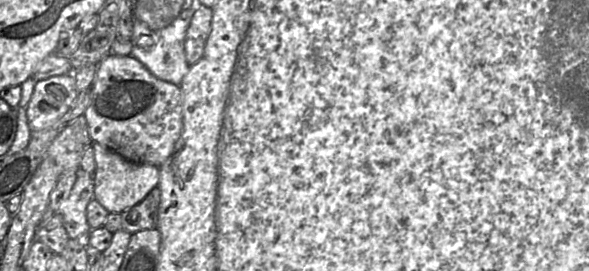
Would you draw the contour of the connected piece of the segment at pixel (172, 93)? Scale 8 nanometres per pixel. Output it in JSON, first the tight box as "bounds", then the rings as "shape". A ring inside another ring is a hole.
{"bounds":[84,53,183,167],"shape":[[[110,53],[99,64],[96,70],[94,82],[91,86],[91,100],[84,112],[88,125],[88,132],[92,142],[100,143],[108,149],[116,152],[126,160],[140,164],[150,164],[160,167],[172,154],[174,146],[181,136],[183,130],[182,117],[182,92],[180,86],[163,81],[155,77],[139,60],[131,55],[120,56]]]}

